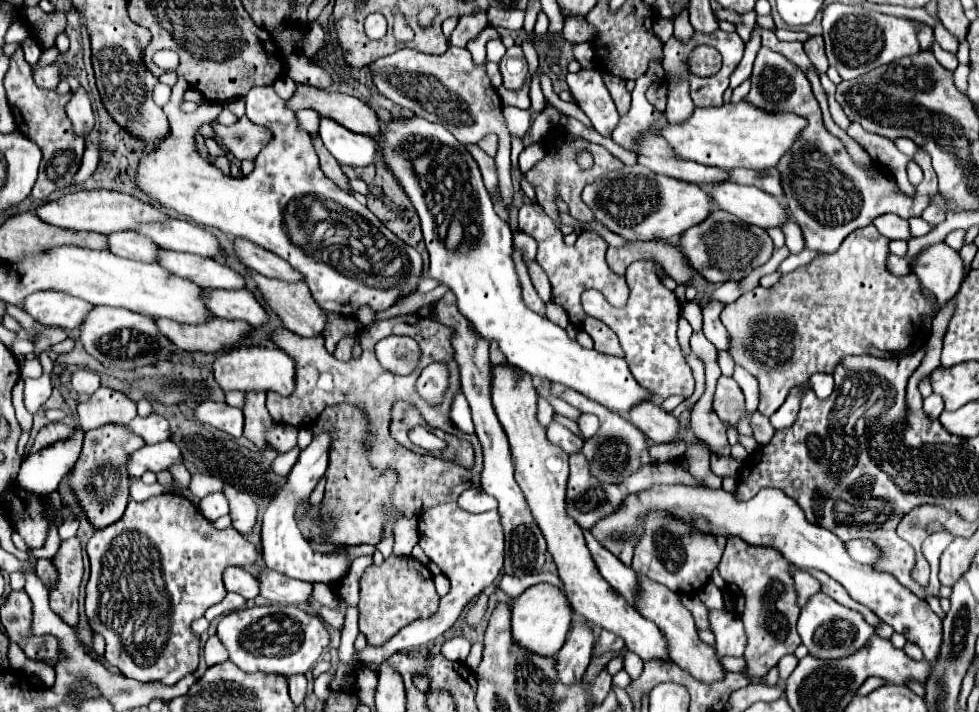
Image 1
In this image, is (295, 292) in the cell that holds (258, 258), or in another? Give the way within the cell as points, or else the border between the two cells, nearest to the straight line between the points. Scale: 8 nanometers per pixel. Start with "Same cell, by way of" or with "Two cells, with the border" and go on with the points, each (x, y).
Two cells, with the border (246, 268), (251, 267), (253, 270), (259, 271), (262, 275), (265, 275), (266, 277), (281, 279), (285, 282), (300, 282), (303, 280)

